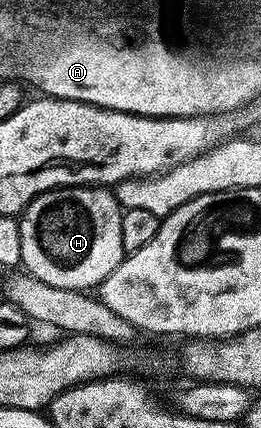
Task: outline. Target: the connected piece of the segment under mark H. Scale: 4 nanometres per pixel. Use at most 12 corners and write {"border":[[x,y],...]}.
{"border":[[63,186],[19,215],[22,266],[91,291],[126,256],[111,189]]}

